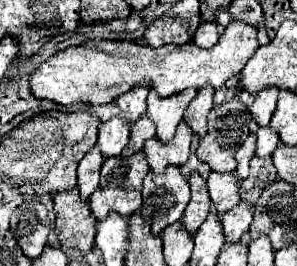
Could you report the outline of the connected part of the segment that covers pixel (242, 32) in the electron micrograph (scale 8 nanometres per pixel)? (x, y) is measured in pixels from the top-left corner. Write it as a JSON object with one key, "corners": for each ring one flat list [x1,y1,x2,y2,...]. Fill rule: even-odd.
{"corners":[[233,21,211,49,201,49,195,43,153,49,131,41,89,41,49,57,39,65,39,69,35,69,29,83,35,97,59,105,73,105,79,101,87,105,107,105,143,81,149,83,149,89,159,97,171,97,187,87,201,89,203,85,211,85,219,89,245,67,257,47,257,31,241,21]]}

